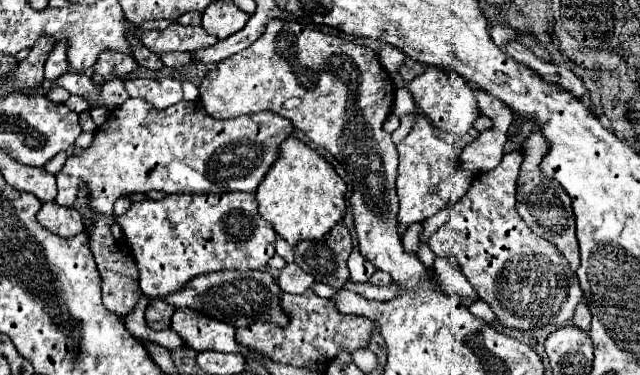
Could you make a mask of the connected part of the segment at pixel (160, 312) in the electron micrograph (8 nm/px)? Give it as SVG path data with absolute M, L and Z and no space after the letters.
M156 300L152 304L148 304L146 308L146 320L148 320L148 326L152 330L162 330L162 328L168 328L170 326L170 316L172 316L174 308L162 300Z

